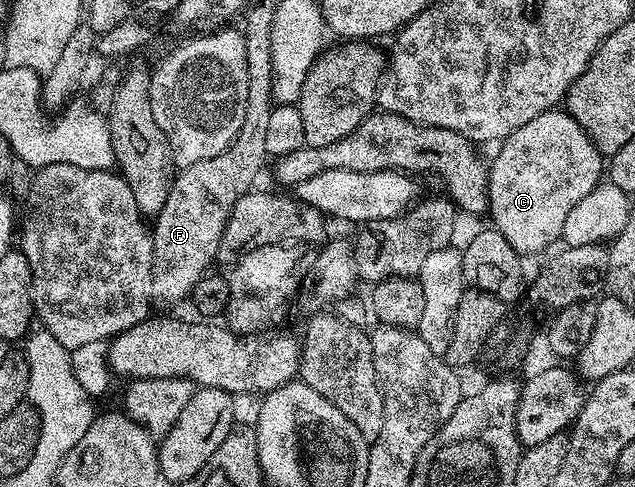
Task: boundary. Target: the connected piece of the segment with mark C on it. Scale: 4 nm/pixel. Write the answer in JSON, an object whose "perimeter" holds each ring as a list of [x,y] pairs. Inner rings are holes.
{"perimeter":[[[554,110],[539,114],[539,118],[531,118],[527,126],[519,126],[511,135],[500,141],[497,157],[489,170],[489,207],[487,216],[490,216],[492,227],[496,228],[516,252],[522,257],[529,258],[544,248],[562,239],[561,231],[567,219],[567,214],[578,206],[581,199],[589,194],[597,184],[603,180],[603,157],[591,138],[571,118],[568,111]]]}

